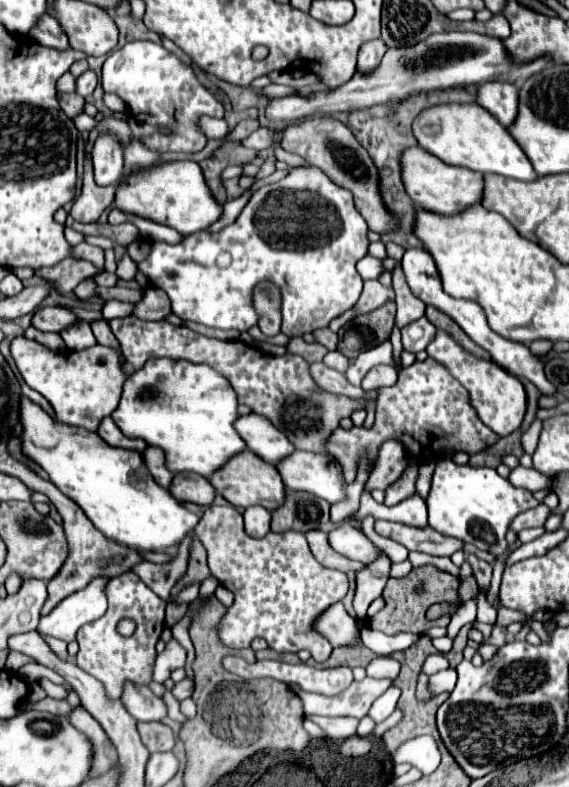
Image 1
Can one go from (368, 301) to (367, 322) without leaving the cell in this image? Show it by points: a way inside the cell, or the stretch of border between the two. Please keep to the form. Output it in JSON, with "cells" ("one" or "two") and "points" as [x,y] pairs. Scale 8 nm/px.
{"cells":"two","points":[[339,334],[340,329],[350,319],[354,319],[354,317],[362,313],[369,313],[381,307],[384,303],[394,301]]}

